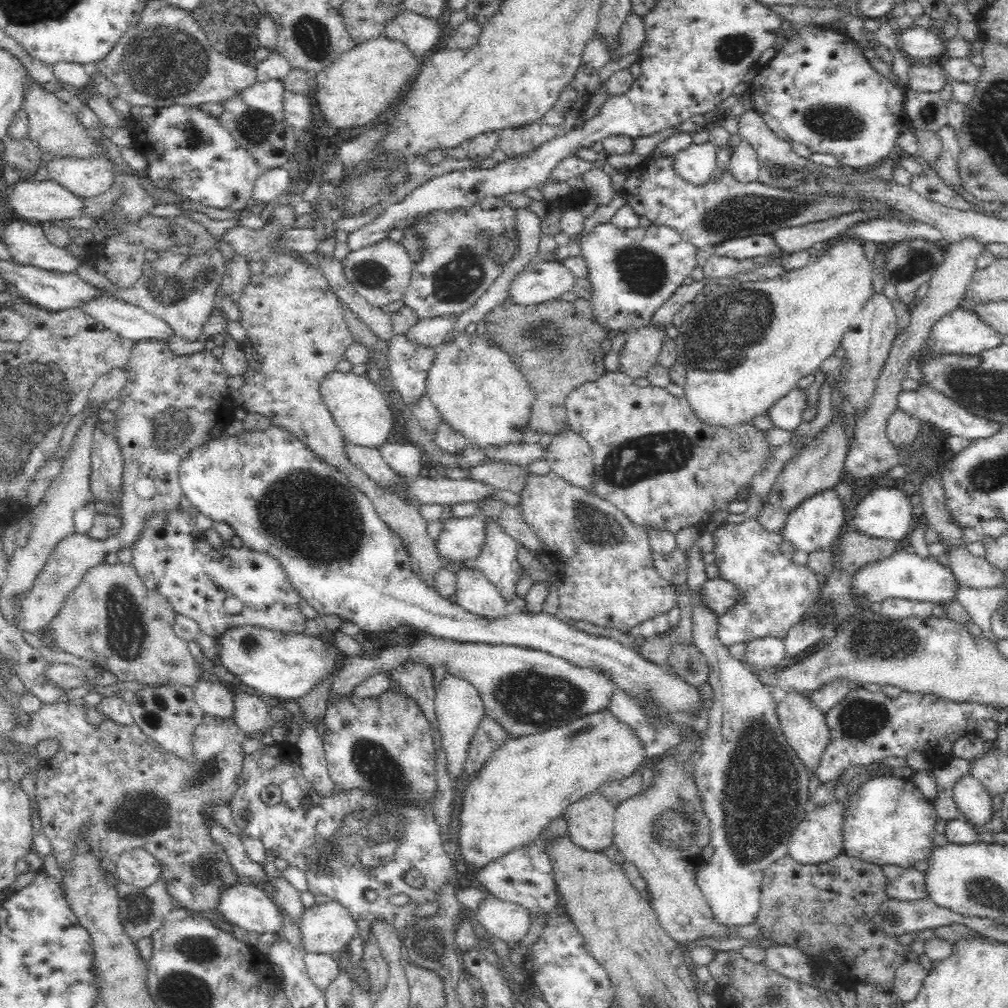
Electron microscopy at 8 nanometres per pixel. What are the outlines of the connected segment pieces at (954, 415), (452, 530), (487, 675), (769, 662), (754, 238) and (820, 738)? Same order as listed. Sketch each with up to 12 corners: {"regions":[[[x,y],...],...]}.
{"regions":[[[926,386],[904,390],[900,410],[972,441],[994,436],[1000,422],[970,414]],[[451,517],[435,541],[439,558],[471,565],[484,517]],[[417,633],[347,655],[330,692],[406,663],[474,686],[514,738],[604,710],[610,677],[519,646]],[[783,639],[747,642],[745,664],[778,667],[787,657]],[[752,235],[709,247],[711,254],[744,260],[780,254],[772,235]],[[786,693],[776,708],[788,744],[809,774],[829,730],[808,694]]]}

